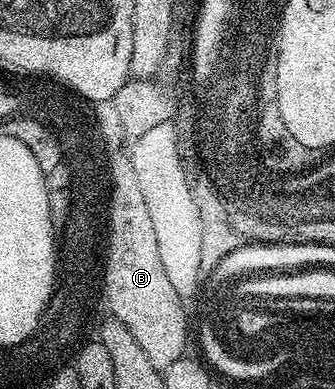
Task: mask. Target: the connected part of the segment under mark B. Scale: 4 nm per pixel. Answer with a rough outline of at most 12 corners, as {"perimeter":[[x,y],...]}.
{"perimeter":[[127,154],[108,163],[109,316],[165,371],[186,352],[160,263]]}

